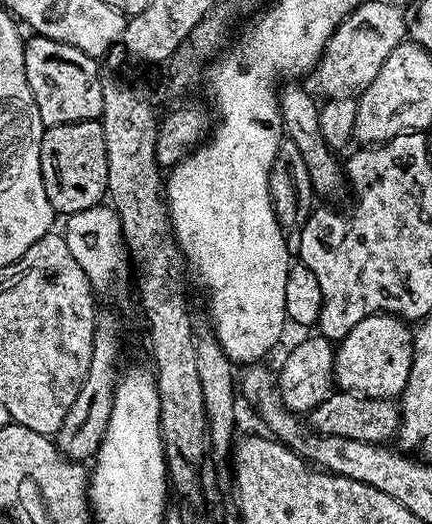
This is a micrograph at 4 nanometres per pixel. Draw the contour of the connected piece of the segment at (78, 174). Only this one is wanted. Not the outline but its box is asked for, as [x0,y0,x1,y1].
[41,120,107,214]

